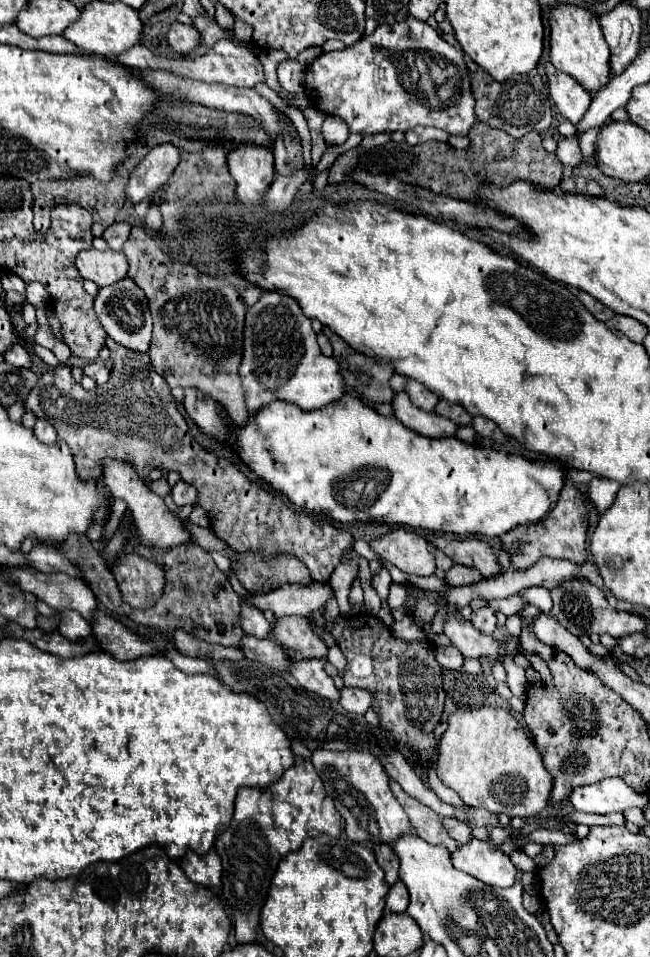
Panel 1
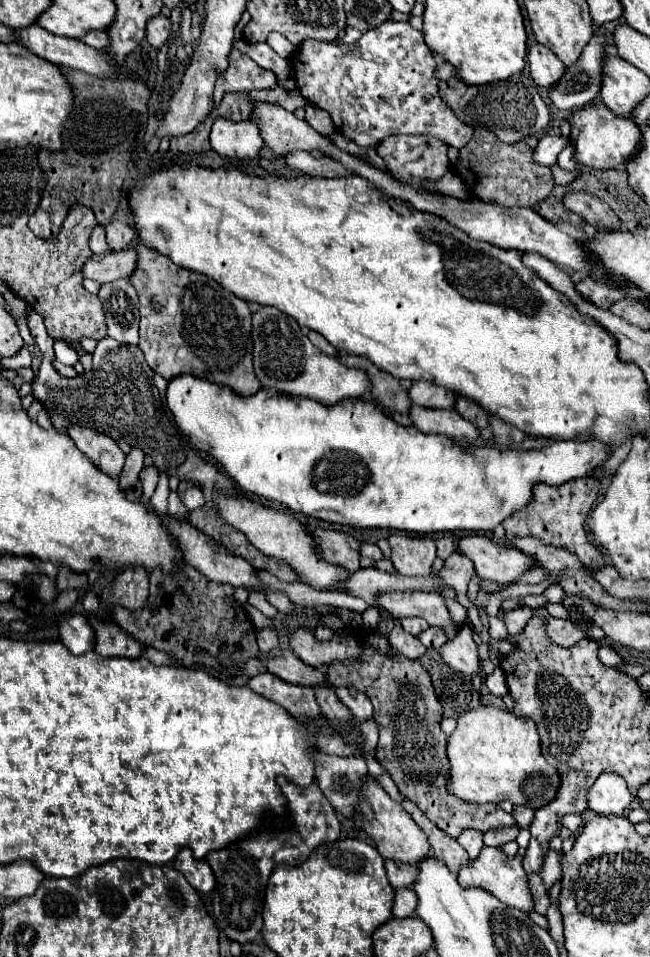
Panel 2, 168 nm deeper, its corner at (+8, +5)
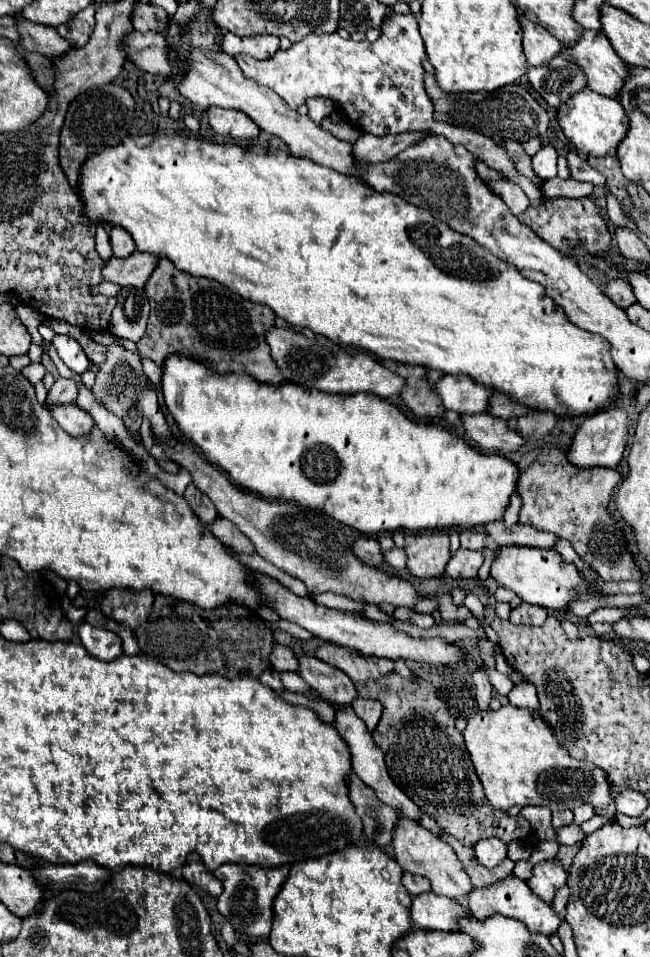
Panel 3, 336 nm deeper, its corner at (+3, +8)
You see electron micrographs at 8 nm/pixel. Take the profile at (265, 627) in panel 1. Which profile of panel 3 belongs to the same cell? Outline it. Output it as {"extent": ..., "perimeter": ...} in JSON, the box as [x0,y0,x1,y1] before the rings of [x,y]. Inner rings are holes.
{"extent":[270,643,298,671],"perimeter":[[[276,643],[272,653],[270,653],[270,663],[276,671],[298,671],[298,659],[294,651],[286,645]]]}

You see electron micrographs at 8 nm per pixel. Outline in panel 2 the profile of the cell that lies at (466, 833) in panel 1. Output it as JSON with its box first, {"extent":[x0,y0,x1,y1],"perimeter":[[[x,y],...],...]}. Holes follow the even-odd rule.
{"extent":[457,830,483,858],"perimeter":[[[465,830],[465,832],[461,832],[457,842],[469,852],[471,858],[477,858],[483,848],[483,834],[477,830]]]}

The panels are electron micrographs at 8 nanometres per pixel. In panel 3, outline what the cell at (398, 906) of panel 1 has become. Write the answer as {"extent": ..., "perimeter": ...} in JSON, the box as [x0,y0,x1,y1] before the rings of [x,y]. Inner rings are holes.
{"extent":[410,891,466,931],"perimeter":[[[432,891],[416,895],[410,907],[414,927],[418,929],[438,929],[438,931],[456,931],[454,915],[466,915],[466,909],[452,901],[450,897],[440,897]]]}

